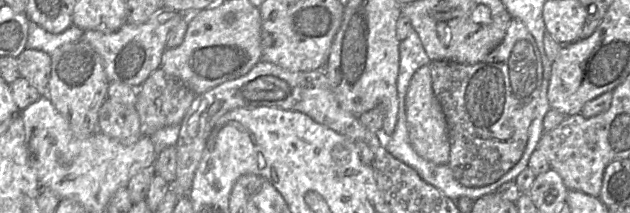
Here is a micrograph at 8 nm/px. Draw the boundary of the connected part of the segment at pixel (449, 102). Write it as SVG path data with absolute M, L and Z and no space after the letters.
M512 18L503 41L483 61L474 65L433 61L430 70L433 91L448 125L448 165L455 179L471 188L496 182L518 163L528 141L543 78L542 60L535 39L521 21Z

